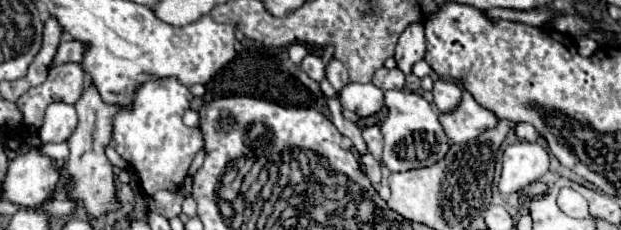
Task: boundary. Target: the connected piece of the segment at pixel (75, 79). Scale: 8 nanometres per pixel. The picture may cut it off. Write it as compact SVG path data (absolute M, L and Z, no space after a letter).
M79 63L53 65L49 77L43 85L29 89L17 99L19 109L23 111L23 123L27 127L41 127L45 109L53 101L75 103L85 89L85 71Z

